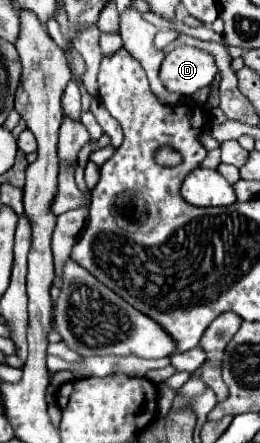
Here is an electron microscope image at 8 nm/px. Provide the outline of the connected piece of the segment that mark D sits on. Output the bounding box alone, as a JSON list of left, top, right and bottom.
[159,47,217,97]

